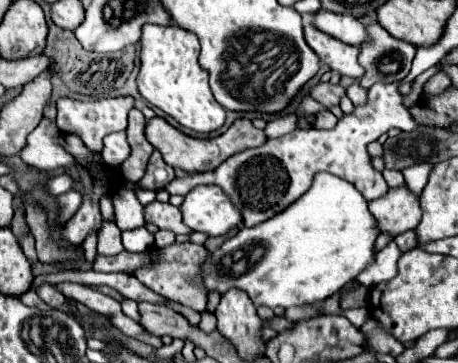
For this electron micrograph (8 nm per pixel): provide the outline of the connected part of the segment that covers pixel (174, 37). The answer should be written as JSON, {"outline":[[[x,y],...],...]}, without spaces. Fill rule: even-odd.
{"outline":[[[146,24],[142,28],[142,50],[140,50],[140,74],[138,74],[138,90],[140,94],[168,116],[172,116],[180,126],[190,128],[200,134],[214,132],[224,126],[226,110],[214,100],[214,94],[208,84],[208,76],[198,64],[200,42],[198,38],[182,30],[180,26],[158,26]]]}

